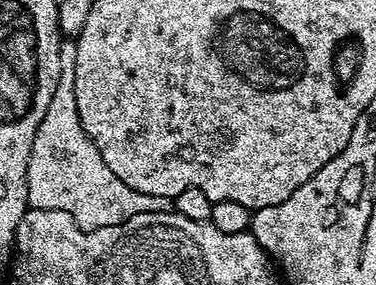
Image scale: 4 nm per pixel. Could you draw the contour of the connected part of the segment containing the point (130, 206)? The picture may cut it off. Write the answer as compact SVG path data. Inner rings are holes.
M67 41L63 43L61 77L57 81L57 89L53 89L53 101L49 101L49 109L45 109L37 137L33 137L33 149L27 162L27 195L43 195L45 203L41 203L41 209L69 213L71 220L84 231L97 229L97 225L93 225L95 207L99 207L101 213L107 211L113 215L111 225L137 217L137 213L172 210L172 200L129 189L129 185L125 185L125 181L105 165L97 145L93 145L77 117L74 80L75 45Z

